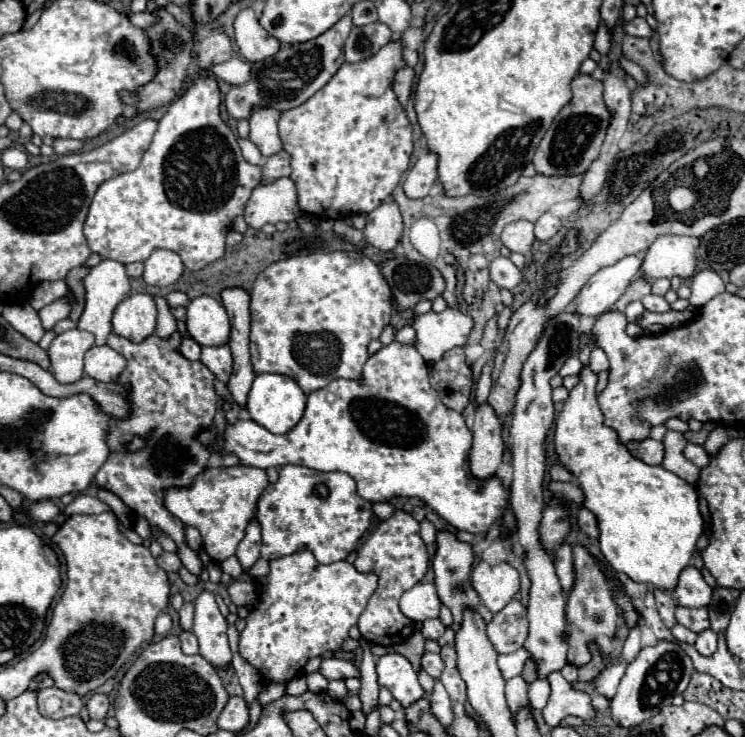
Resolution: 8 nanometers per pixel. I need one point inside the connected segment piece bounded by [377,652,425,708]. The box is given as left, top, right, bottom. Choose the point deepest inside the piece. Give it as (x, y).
(395, 672)

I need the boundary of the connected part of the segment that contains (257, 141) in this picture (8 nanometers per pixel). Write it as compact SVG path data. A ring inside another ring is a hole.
M255 106L251 110L249 140L259 148L265 158L283 150L283 142L279 136L279 118L281 112L269 106Z

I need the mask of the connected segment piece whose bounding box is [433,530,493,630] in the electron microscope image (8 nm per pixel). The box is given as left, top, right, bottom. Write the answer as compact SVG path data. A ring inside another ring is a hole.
M437 530L437 550L433 556L433 574L435 574L435 588L437 594L441 598L443 604L447 604L453 612L453 630L459 628L459 620L463 614L463 608L475 608L481 612L481 616L485 618L485 622L491 620L491 612L487 612L487 608L479 602L477 592L473 590L473 586L469 584L469 574L471 574L471 566L473 566L473 548L467 542L461 542L453 532L449 530ZM461 586L465 586L465 592L461 592Z

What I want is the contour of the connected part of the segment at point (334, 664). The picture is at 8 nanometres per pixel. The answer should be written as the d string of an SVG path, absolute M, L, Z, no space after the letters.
M325 658L321 662L319 672L327 680L345 680L349 676L359 676L359 670L357 670L355 664L351 664L347 660L339 660L339 658Z

